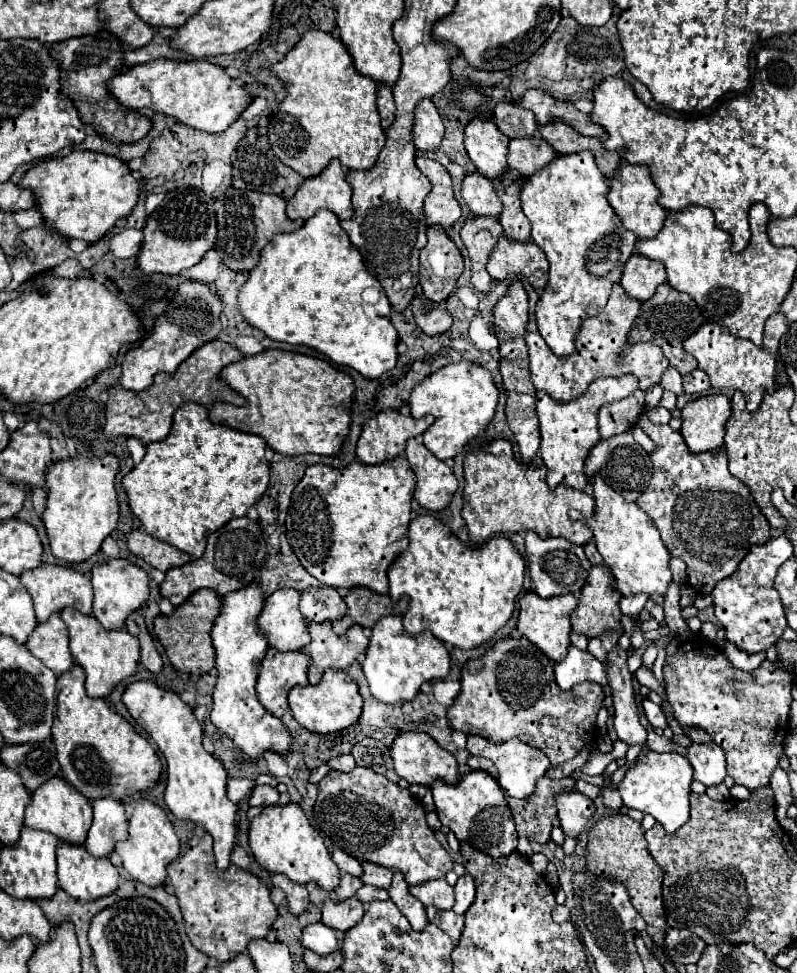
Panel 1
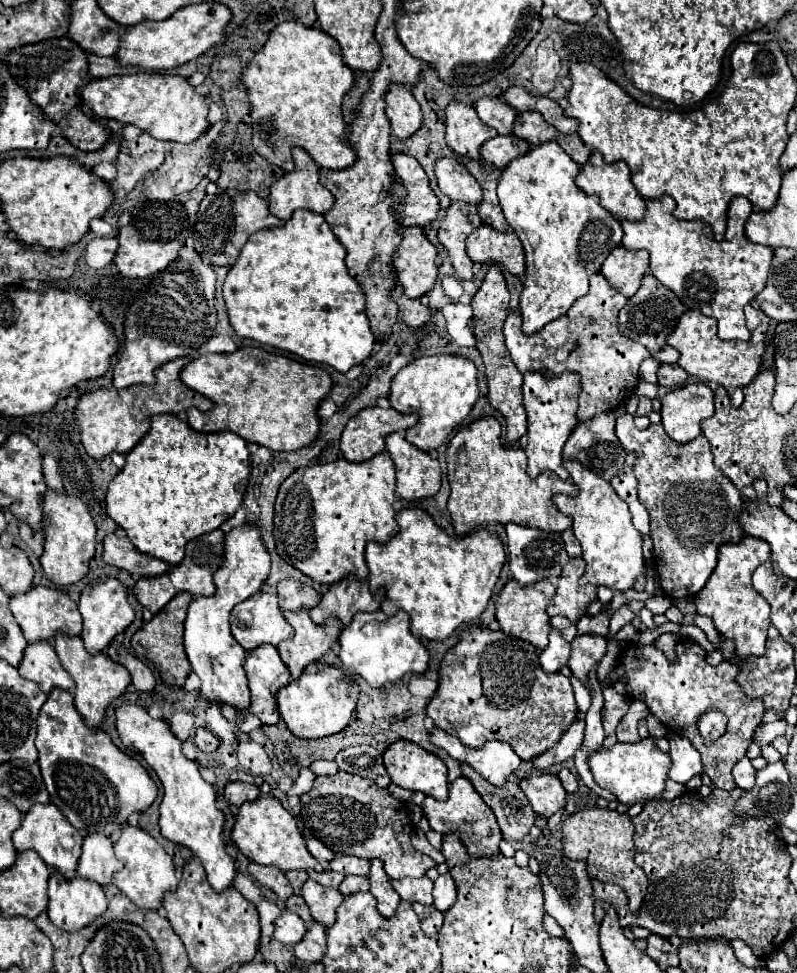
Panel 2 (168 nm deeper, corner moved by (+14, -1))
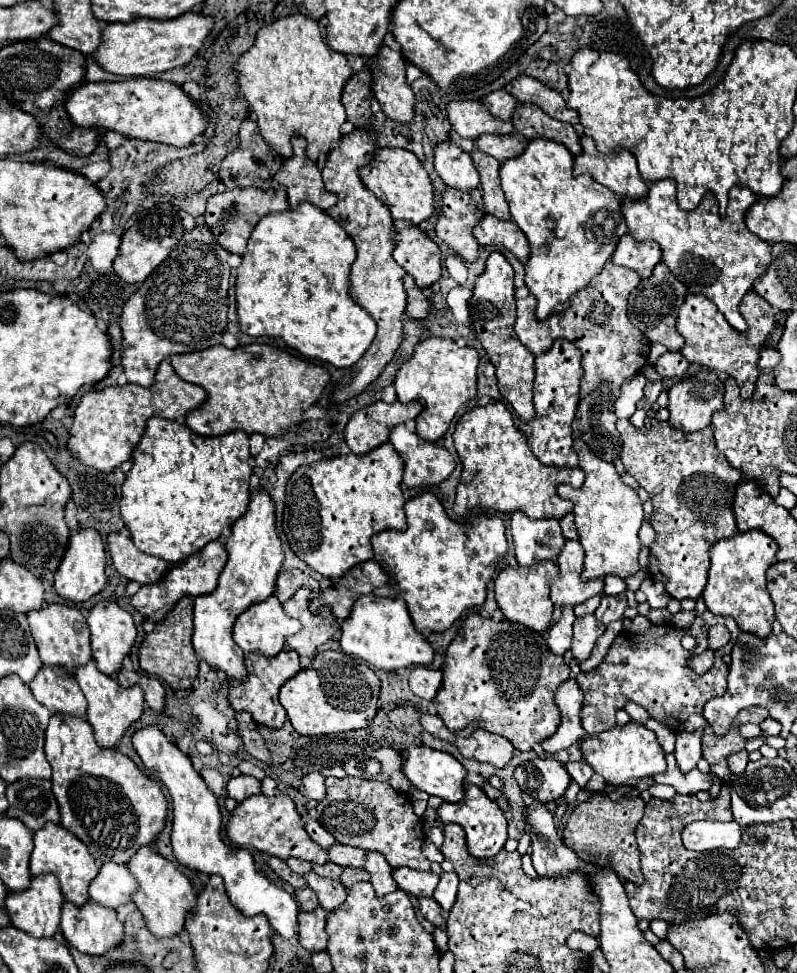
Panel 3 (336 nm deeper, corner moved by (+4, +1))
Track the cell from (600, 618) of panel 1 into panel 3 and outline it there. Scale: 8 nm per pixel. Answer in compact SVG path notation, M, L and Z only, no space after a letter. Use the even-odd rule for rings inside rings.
M567 541L567 547L563 547L563 555L559 555L559 575L555 577L555 583L551 585L551 601L555 607L565 605L579 605L595 595L603 593L603 579L591 579L583 581L583 559L585 551L579 541Z

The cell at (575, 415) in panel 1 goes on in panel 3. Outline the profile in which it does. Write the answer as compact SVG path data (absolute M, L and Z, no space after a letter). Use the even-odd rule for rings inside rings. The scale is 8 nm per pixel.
M557 339L547 353L535 357L535 383L533 383L535 419L531 421L531 451L543 465L577 467L571 423L579 405L581 379L583 379L581 351L567 339Z

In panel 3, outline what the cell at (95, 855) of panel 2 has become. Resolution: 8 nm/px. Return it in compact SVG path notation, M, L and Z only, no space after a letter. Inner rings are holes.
M113 859L103 863L97 877L89 885L89 895L95 903L103 907L117 909L131 901L131 891L135 891L135 879L127 865L115 863Z

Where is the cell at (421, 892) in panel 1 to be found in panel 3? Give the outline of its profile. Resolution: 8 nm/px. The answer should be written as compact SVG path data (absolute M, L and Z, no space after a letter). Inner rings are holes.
M395 869L393 879L397 881L399 889L411 893L415 897L433 897L433 891L439 883L439 875L433 871L415 871L415 869Z

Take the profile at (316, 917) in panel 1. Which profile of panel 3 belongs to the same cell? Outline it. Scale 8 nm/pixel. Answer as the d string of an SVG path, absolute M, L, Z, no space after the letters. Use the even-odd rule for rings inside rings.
M309 887L295 891L295 897L297 897L297 901L299 901L299 905L301 905L303 911L313 911L313 909L319 907L319 903L317 903L317 895L315 895Z

